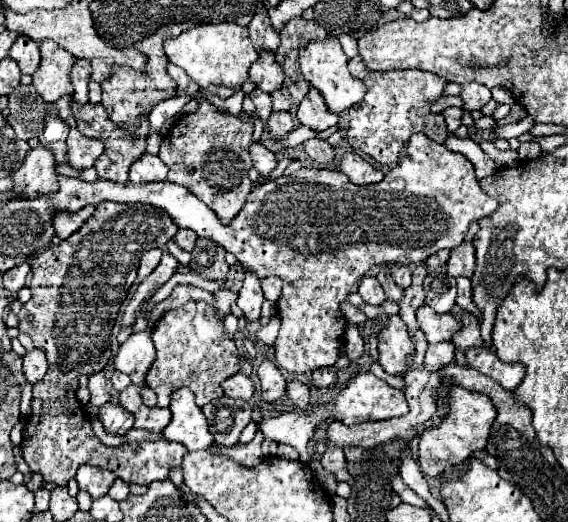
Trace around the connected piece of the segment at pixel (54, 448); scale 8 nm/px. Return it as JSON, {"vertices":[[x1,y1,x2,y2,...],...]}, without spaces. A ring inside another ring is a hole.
{"vertices":[[104,202,96,206,92,218,58,246,48,246,32,260,32,298,18,312,20,332,26,332,36,348,52,348,48,338,70,338,78,342,78,352,52,350,48,352,50,370,34,386,32,416,24,426,24,460,32,472,42,472,44,482,66,486,74,478,80,464,92,464,116,472,118,478,132,484,148,486,154,480,168,478,172,468,180,468,180,460,188,450,178,442,130,442,118,448,102,444,90,426,90,420,76,398,78,376,100,372,108,364,110,332,126,298,130,286,136,280,140,256,150,248,164,248,166,242,178,232,178,226,164,216,158,208,148,204,112,204],[122,458,130,458,130,466,122,464]]}

